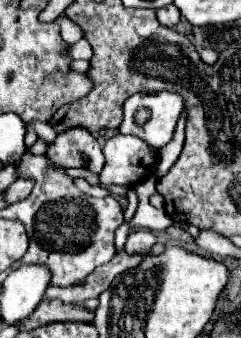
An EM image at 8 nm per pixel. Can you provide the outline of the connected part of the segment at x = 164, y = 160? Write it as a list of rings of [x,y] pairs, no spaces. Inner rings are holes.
[[[183,109],[180,115],[180,121],[178,121],[178,127],[176,127],[176,131],[174,131],[172,141],[170,141],[166,147],[160,149],[160,159],[158,159],[156,169],[154,169],[154,175],[156,175],[158,179],[164,177],[164,175],[170,171],[170,167],[176,163],[176,159],[178,159],[180,153],[182,153],[182,147],[184,147],[185,141],[186,117],[186,110]]]

